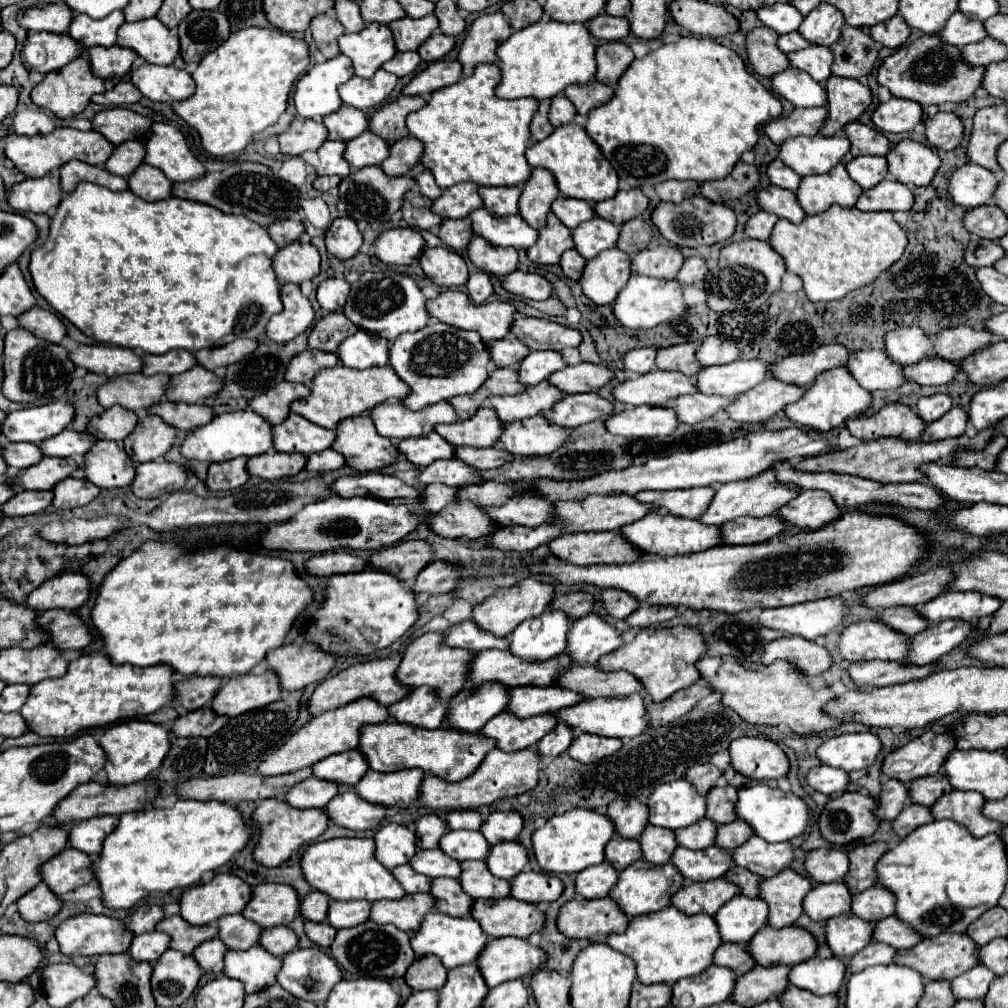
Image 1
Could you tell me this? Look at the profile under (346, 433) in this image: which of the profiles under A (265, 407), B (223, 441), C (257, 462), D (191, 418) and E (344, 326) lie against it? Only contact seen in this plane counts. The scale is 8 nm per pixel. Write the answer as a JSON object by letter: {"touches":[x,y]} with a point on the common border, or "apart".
{"A":"apart","B":"apart","C":"apart","D":"apart","E":"apart"}

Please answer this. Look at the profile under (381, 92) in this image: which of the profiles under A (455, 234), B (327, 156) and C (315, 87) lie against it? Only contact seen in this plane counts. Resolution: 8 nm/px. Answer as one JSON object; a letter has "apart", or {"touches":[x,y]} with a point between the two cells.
{"A":"apart","B":"apart","C":{"touches":[341,84]}}

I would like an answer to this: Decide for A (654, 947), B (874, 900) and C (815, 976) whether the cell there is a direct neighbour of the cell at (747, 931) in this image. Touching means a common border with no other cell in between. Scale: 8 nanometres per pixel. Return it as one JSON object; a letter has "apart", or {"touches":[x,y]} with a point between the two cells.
{"A":{"touches":[717,930]},"B":"apart","C":"apart"}

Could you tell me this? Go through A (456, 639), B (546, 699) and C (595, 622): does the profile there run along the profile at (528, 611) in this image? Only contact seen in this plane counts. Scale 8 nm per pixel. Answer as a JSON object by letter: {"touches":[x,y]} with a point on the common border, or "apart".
{"A":{"touches":[487,630]},"B":"apart","C":"apart"}

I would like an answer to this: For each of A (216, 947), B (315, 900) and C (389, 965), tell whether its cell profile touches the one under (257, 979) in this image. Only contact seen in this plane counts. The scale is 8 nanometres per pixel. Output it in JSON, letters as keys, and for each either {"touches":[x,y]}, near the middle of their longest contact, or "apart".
{"A":{"touches":[223,961]},"B":"apart","C":"apart"}

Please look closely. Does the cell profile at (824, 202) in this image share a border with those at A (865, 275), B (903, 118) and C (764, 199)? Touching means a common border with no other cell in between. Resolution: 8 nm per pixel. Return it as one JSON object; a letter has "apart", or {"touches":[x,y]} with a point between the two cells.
{"A":{"touches":[829,207]},"B":"apart","C":{"touches":[799,203]}}

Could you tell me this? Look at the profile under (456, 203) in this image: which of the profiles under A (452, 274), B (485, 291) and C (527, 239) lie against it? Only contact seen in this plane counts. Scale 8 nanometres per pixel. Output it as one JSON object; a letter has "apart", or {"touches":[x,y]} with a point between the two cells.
{"A":"apart","B":"apart","C":{"touches":[473,210]}}

